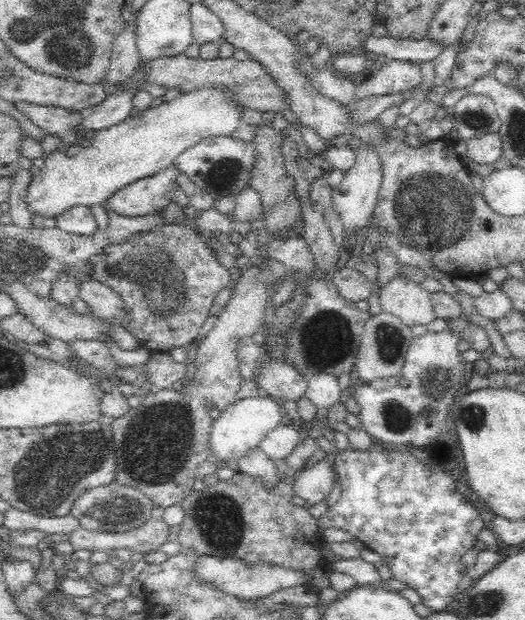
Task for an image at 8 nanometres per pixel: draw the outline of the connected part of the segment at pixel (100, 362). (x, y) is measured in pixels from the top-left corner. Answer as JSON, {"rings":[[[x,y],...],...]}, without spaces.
{"rings":[[[80,339],[69,342],[69,347],[72,352],[77,353],[80,359],[92,364],[92,367],[96,367],[100,373],[116,375],[119,366],[114,361],[106,343],[102,343],[98,339],[87,341]]]}

